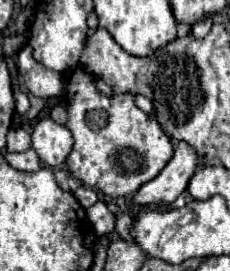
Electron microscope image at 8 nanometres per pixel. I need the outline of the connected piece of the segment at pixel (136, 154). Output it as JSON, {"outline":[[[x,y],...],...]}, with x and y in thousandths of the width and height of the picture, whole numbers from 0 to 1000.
{"outline":[[[357,244],[296,258],[270,288],[287,310],[278,376],[296,384],[287,472],[322,502],[313,561],[287,583],[304,642],[339,657],[365,686],[435,701],[496,738],[591,708],[617,679],[678,657],[757,568],[748,517],[722,502],[678,428],[617,413],[583,376],[583,347],[565,339],[487,354],[435,347],[417,332],[426,280]]]}

